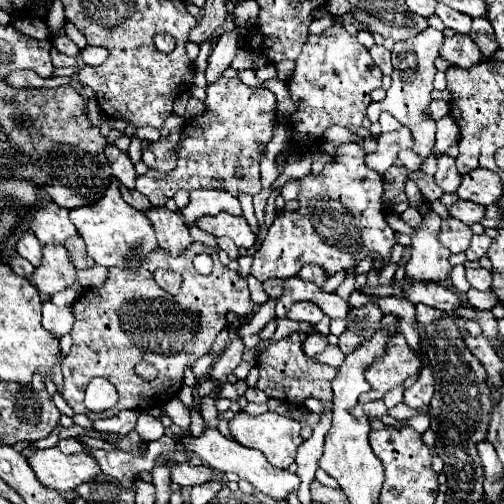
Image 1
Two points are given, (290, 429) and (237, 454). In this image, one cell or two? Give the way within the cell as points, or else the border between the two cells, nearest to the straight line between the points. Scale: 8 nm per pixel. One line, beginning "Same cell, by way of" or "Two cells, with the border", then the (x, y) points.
Two cells, with the border (231, 438), (246, 448), (253, 448), (262, 452), (274, 468), (288, 469)

